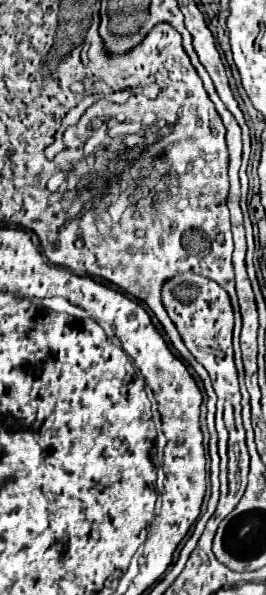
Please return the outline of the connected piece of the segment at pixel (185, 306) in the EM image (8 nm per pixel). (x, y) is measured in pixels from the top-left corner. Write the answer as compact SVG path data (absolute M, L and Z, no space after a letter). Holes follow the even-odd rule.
M186 271L186 273L174 275L172 279L166 279L166 283L162 285L162 305L166 307L166 313L170 315L172 323L178 327L190 353L208 371L214 391L216 391L216 395L220 395L218 407L222 407L224 419L242 419L242 417L238 417L240 389L238 389L238 375L236 375L234 353L232 353L234 315L232 315L232 305L230 305L228 293L216 281L212 281L204 275ZM180 291L198 291L198 295L192 295L194 299L190 297L190 301L180 301L180 299L176 299L176 295L180 295Z

